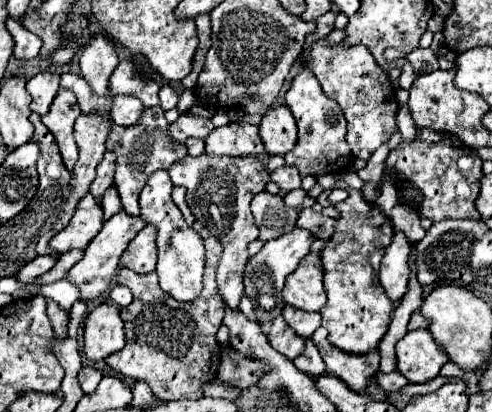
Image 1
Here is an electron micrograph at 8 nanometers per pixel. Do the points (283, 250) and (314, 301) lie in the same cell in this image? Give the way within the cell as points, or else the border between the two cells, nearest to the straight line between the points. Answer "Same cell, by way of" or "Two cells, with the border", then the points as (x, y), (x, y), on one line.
Two cells, with the border (285, 304), (282, 297), (282, 289), (284, 288), (286, 277), (290, 276), (290, 273), (293, 273), (298, 268), (300, 261), (308, 253), (311, 253)

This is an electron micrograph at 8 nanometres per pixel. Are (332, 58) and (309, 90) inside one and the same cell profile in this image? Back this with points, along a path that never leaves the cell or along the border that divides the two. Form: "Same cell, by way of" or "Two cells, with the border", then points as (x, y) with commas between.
Two cells, with the border (303, 68), (311, 69), (311, 72), (314, 73), (319, 84), (322, 86), (324, 93), (330, 96), (330, 99), (337, 101), (343, 112)

